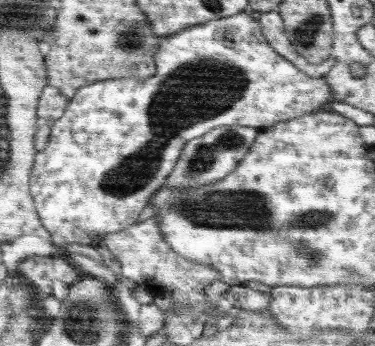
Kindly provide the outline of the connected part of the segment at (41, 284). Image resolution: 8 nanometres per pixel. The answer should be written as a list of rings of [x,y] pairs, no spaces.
[[[26,258],[19,263],[20,270],[18,275],[22,274],[32,286],[36,288],[36,296],[39,299],[48,297],[52,290],[54,280],[60,280],[64,284],[74,284],[80,279],[79,273],[74,266],[64,262],[60,258],[56,260],[42,260],[42,258]]]

